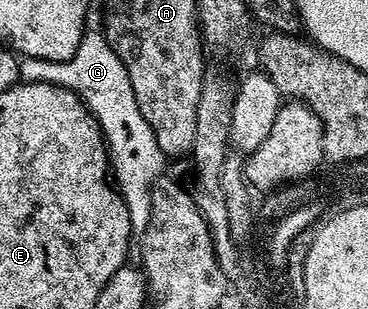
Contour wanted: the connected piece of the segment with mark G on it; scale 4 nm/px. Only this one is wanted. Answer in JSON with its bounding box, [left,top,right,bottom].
[19,30,165,237]

